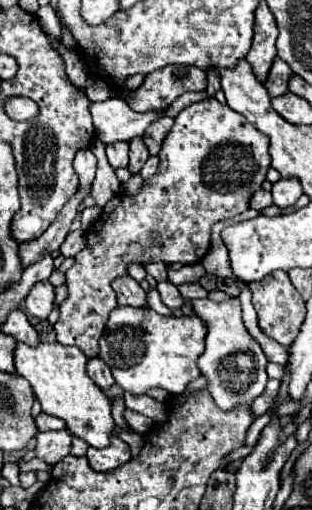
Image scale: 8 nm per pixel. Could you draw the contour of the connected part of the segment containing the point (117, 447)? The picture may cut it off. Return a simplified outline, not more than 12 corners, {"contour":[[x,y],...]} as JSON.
{"contour":[[111,434],[107,448],[89,448],[93,470],[107,472],[129,462],[127,442]]}

